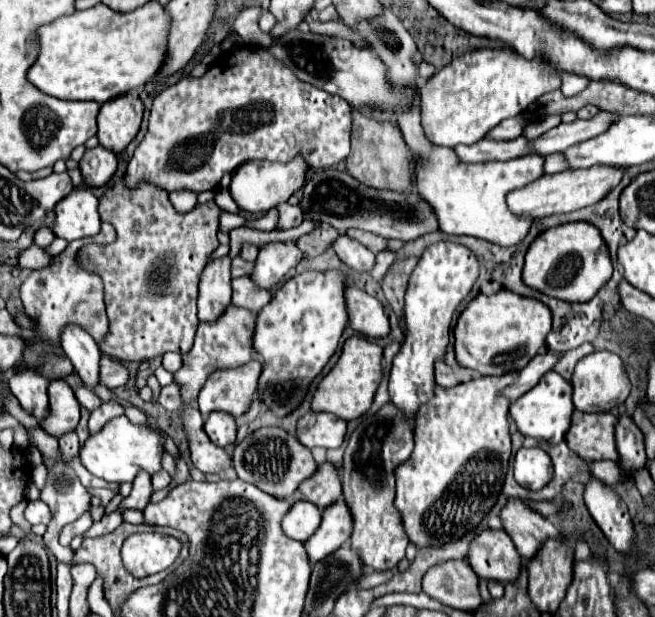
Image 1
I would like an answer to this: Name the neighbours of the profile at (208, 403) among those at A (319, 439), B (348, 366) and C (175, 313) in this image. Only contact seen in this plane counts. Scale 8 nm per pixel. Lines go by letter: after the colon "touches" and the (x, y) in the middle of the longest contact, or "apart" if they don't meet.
A: apart
B: apart
C: apart

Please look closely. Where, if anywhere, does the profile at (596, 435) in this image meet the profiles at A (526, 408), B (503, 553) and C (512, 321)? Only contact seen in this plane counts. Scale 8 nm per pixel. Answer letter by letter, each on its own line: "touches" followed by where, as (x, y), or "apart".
A: touches (569, 424)
B: apart
C: apart

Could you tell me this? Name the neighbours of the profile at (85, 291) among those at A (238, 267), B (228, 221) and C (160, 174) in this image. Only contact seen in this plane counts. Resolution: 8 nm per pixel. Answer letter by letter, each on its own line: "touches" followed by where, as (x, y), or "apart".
A: apart
B: apart
C: apart

